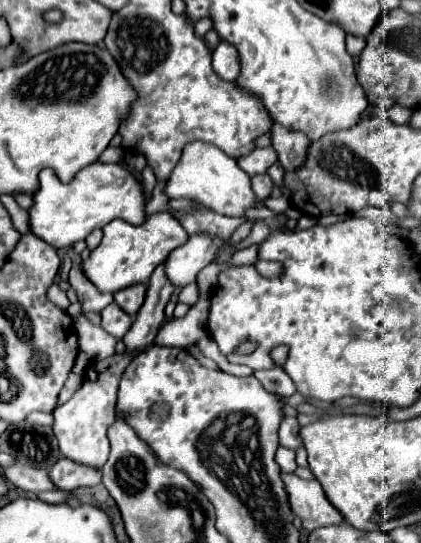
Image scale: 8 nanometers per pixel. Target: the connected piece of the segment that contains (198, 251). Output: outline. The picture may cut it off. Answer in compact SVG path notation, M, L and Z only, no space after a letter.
M209 233L191 235L185 245L177 247L167 257L165 271L171 283L175 287L185 287L189 283L195 283L197 273L215 259L223 243L225 241L221 237L213 237Z

